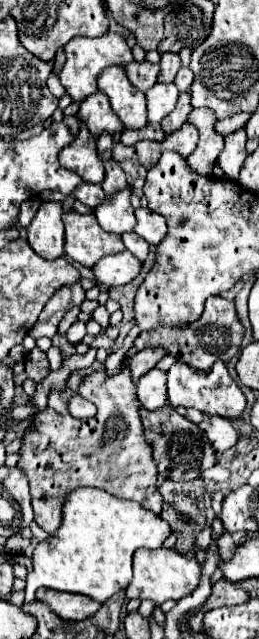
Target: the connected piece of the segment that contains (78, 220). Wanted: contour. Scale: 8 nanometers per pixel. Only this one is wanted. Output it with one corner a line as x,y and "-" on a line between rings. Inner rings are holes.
69,211
63,215
65,223
65,255
85,267
93,267
101,257
115,255
125,249
119,235
103,231
93,213
79,215

